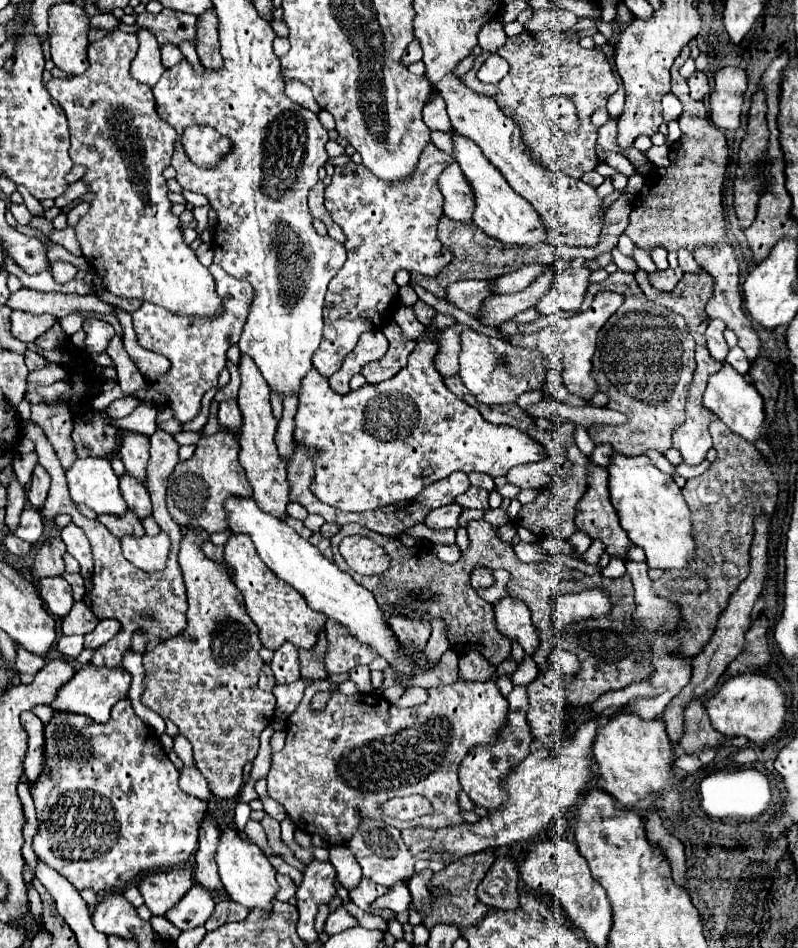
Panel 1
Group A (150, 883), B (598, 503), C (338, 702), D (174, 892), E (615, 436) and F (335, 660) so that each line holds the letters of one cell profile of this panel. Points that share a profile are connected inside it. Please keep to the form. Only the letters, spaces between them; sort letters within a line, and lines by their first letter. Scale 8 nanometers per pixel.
A D
B
C
E
F

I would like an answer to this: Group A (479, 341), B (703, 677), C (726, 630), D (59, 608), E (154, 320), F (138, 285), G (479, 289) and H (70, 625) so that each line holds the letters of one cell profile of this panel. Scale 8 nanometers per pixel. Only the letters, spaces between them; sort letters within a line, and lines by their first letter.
A
B C
D
E
F
G
H

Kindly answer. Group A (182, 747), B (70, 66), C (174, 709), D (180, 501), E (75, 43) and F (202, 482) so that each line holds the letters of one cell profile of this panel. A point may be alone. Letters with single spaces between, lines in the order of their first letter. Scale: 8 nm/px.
A
B E
C
D F

